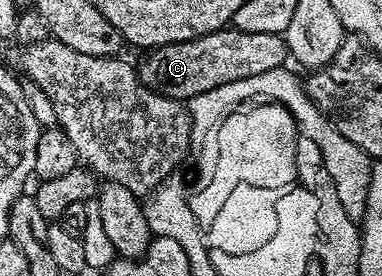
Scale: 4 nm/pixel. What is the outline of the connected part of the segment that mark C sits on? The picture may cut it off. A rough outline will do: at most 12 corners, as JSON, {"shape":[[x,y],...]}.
{"shape":[[227,26],[149,49],[138,76],[189,102],[287,63],[285,35]]}

